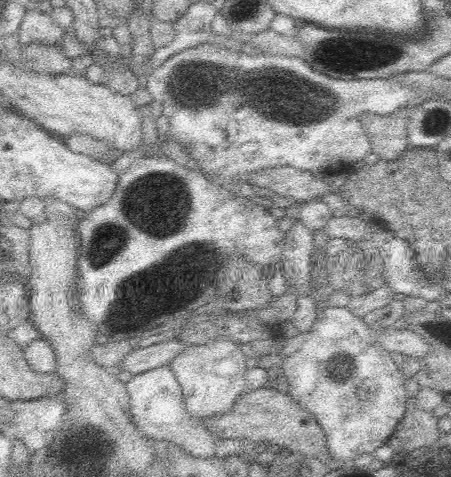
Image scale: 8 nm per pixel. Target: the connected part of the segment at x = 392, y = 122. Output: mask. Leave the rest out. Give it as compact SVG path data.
M399 108L394 113L368 113L359 116L360 122L370 136L373 153L382 159L396 160L409 148L407 132L409 115L408 109Z

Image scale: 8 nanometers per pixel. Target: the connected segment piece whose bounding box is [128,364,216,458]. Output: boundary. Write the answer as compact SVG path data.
M164 364L160 368L134 376L128 382L128 394L130 394L130 402L132 402L130 408L134 414L134 420L146 432L148 438L154 438L155 442L160 442L160 440L176 442L176 445L182 446L186 452L196 458L215 454L215 438L205 426L202 426L202 422L194 420L188 414L186 402L182 396L182 388L180 388L170 364Z

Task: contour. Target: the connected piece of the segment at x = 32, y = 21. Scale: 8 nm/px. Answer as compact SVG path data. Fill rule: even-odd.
M39 9L26 12L18 30L22 45L61 46L66 30L58 26L49 12Z

